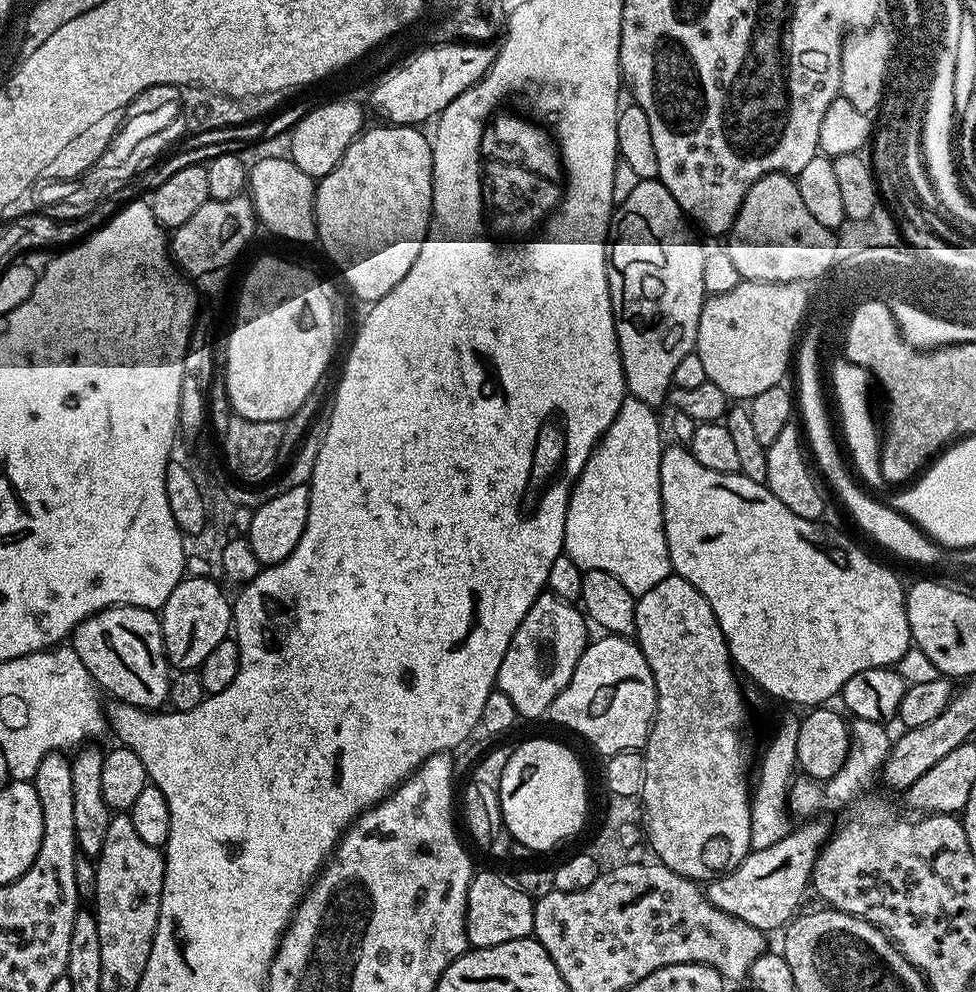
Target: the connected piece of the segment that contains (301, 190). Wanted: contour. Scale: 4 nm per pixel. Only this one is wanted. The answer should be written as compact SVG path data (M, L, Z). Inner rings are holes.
M287 155L264 156L248 169L247 195L250 197L257 221L264 224L276 236L293 240L296 244L308 244L317 239L316 230L316 186L317 181L298 166Z

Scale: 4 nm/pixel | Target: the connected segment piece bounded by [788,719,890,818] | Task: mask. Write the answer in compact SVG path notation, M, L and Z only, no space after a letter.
M853 719L850 724L852 734L852 745L848 751L848 760L834 774L834 778L823 781L822 786L808 786L812 788L788 789L788 811L793 817L799 818L816 818L821 815L823 808L844 808L847 804L852 804L868 787L872 784L872 779L877 779L878 773L884 766L884 759L888 756L890 747L889 729L878 722L869 720Z

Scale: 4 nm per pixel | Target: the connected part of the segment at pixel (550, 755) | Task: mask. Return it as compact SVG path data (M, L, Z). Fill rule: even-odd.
M556 740L517 743L502 772L500 809L513 840L528 846L533 854L548 852L555 844L576 836L588 816L588 780L580 760Z

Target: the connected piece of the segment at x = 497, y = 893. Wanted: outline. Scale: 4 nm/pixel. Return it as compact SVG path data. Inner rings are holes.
M477 871L470 882L466 898L466 934L472 948L502 946L502 942L526 940L533 935L534 900L516 882L496 872Z

